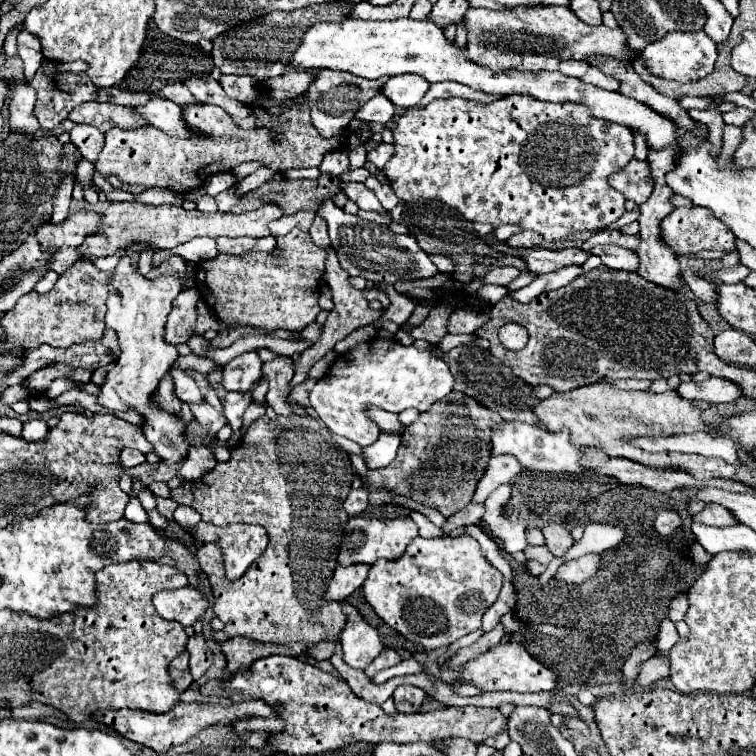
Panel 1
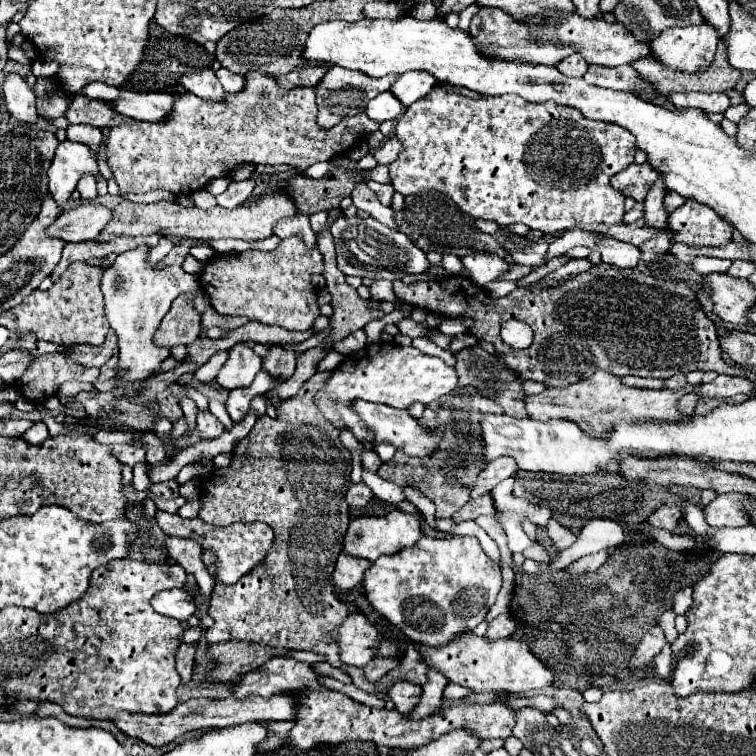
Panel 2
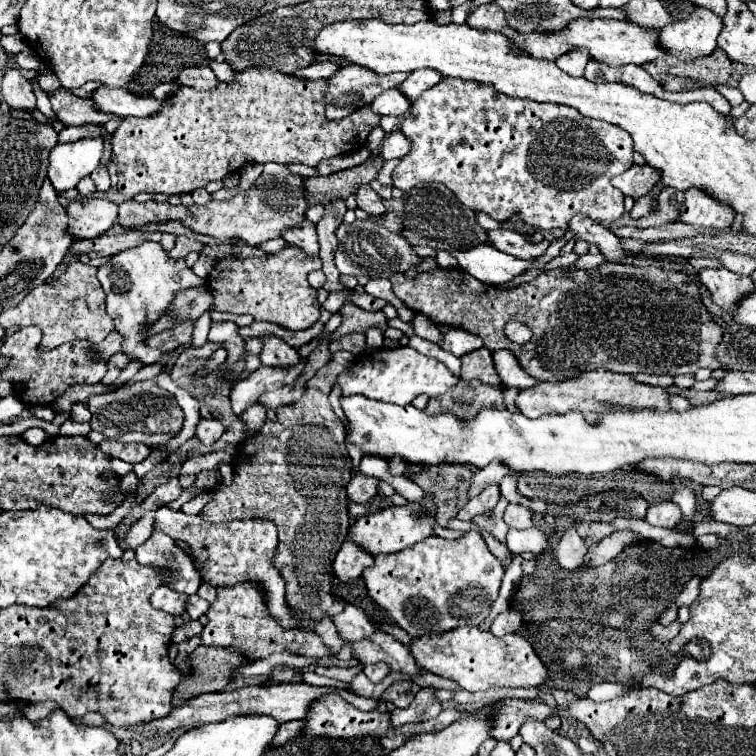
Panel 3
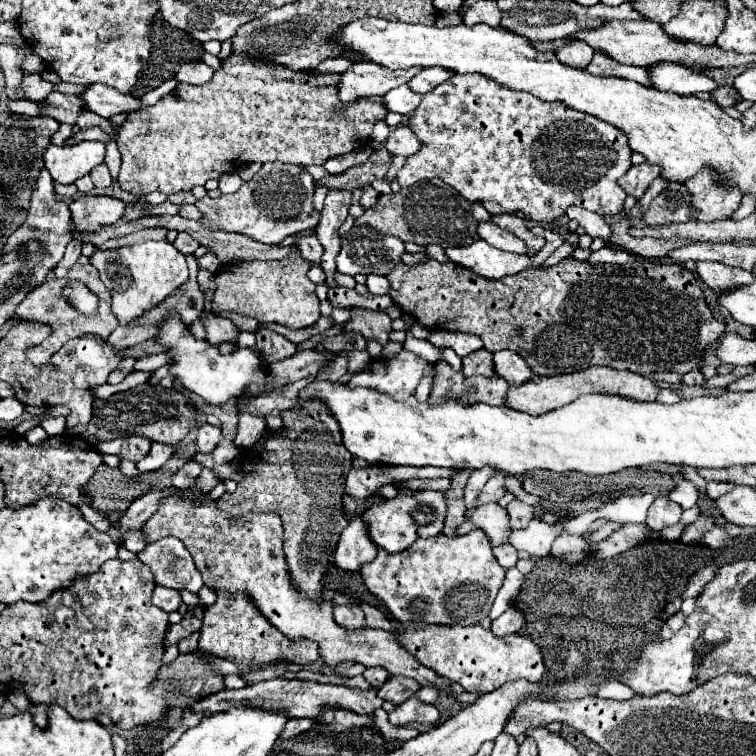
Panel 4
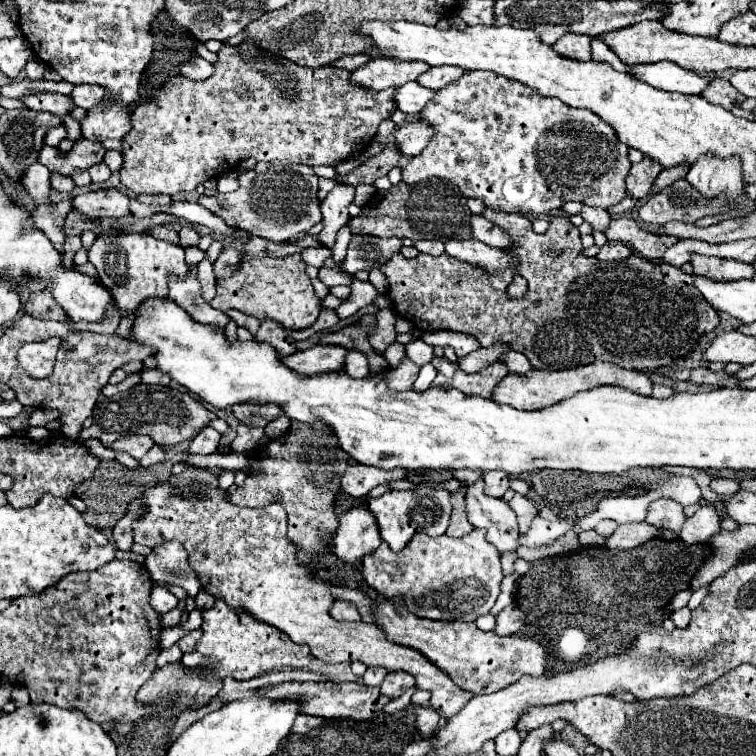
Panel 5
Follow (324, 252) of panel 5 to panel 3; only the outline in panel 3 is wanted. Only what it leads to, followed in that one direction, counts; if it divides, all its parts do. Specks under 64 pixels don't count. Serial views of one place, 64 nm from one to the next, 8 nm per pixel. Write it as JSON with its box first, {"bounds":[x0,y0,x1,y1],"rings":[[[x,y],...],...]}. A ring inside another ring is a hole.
{"bounds":[284,224,320,256],"rings":[[[302,224],[300,228],[292,228],[292,232],[284,234],[284,240],[290,244],[296,244],[308,256],[318,256],[318,252],[320,252],[314,224]]]}

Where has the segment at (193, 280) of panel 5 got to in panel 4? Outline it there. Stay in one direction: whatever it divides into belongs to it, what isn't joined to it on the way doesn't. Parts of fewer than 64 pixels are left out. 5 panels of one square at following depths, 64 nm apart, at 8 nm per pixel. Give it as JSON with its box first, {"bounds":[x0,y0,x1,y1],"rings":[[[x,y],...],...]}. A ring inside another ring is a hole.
{"bounds":[198,310,238,344],"rings":[[[202,310],[198,320],[206,328],[206,338],[212,340],[214,344],[220,344],[220,342],[226,342],[226,340],[236,340],[236,336],[238,336],[238,328],[232,324],[232,320],[222,318],[216,312]]]}

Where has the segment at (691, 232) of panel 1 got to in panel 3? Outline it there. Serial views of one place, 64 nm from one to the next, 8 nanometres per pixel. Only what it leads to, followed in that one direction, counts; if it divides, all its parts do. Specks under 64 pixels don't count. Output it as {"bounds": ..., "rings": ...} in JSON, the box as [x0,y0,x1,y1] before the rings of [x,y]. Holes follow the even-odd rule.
{"bounds":[680,188,734,228],"rings":[[[688,188],[684,206],[680,208],[680,222],[702,228],[726,228],[734,220],[734,208],[728,202],[702,192],[702,188]]]}

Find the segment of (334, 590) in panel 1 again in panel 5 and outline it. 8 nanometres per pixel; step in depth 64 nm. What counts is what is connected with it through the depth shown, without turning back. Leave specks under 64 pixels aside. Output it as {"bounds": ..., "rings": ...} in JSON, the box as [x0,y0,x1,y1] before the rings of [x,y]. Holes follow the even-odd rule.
{"bounds":[334,506,382,562],"rings":[[[354,506],[348,512],[344,512],[340,516],[340,526],[334,534],[334,554],[344,560],[344,562],[356,562],[358,558],[362,558],[368,552],[374,552],[380,546],[382,538],[380,538],[380,528],[376,524],[374,514],[364,508],[364,506]]]}

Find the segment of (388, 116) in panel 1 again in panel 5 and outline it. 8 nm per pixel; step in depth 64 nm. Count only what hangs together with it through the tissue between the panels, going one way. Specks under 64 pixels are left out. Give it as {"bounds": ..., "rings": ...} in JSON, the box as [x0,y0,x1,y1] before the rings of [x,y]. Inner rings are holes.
{"bounds":[396,82,436,114],"rings":[[[406,82],[396,92],[396,106],[406,114],[420,114],[426,108],[426,104],[434,98],[434,94],[436,90],[426,88],[418,82]]]}

